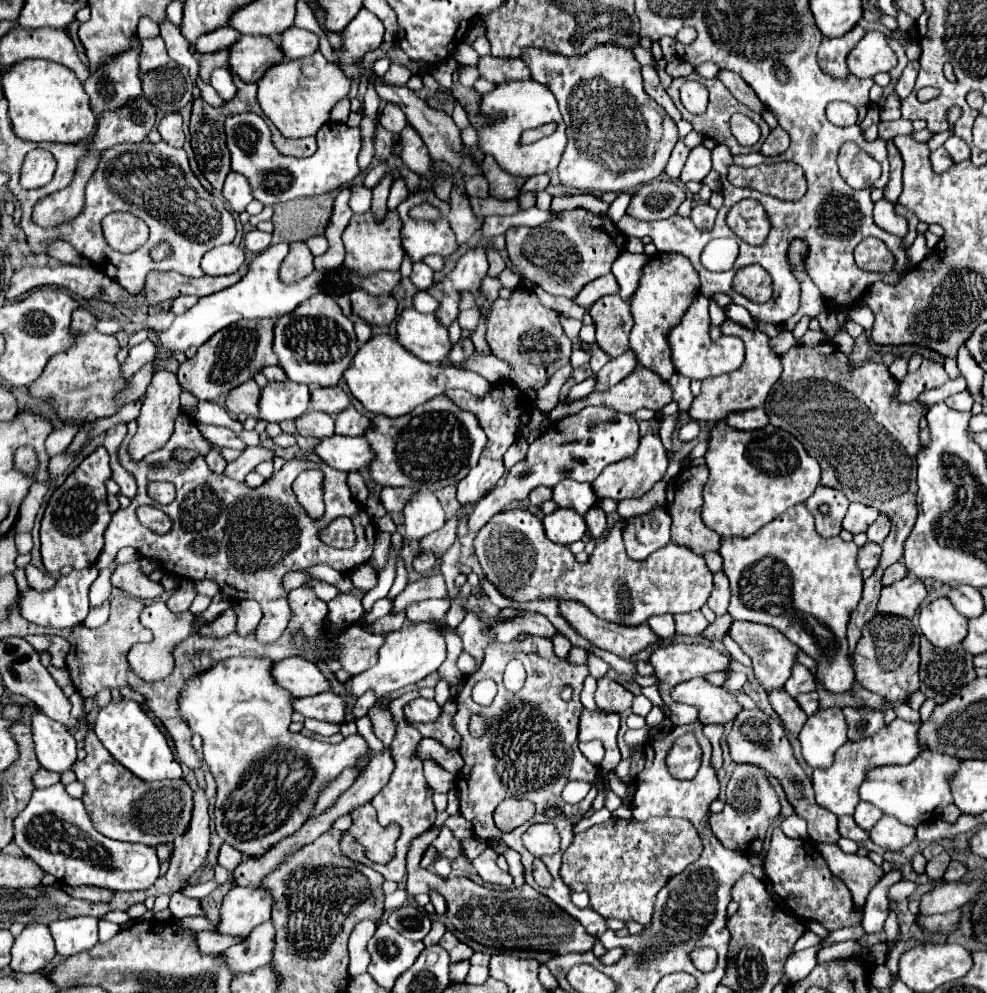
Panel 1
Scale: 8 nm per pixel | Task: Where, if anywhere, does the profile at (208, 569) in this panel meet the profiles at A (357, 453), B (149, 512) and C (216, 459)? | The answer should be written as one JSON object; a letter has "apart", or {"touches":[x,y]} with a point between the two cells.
{"A":{"touches":[331,466]},"B":{"touches":[147,526]},"C":{"touches":[209,466]}}

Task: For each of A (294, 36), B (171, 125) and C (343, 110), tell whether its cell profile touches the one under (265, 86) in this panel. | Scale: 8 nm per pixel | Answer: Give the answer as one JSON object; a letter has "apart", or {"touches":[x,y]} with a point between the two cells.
{"A":{"touches":[301,57]},"B":"apart","C":{"touches":[338,102]}}

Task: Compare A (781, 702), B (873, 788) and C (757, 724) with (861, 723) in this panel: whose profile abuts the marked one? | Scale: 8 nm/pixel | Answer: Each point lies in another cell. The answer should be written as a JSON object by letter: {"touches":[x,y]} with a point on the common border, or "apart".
{"A":"apart","B":"apart","C":"apart"}

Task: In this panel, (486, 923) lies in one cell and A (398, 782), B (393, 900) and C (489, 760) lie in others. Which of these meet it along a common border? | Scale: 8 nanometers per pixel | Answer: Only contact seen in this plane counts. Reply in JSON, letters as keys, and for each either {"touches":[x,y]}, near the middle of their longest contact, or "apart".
{"A":{"touches":[410,846]},"B":{"touches":[407,894]},"C":{"touches":[563,909]}}

